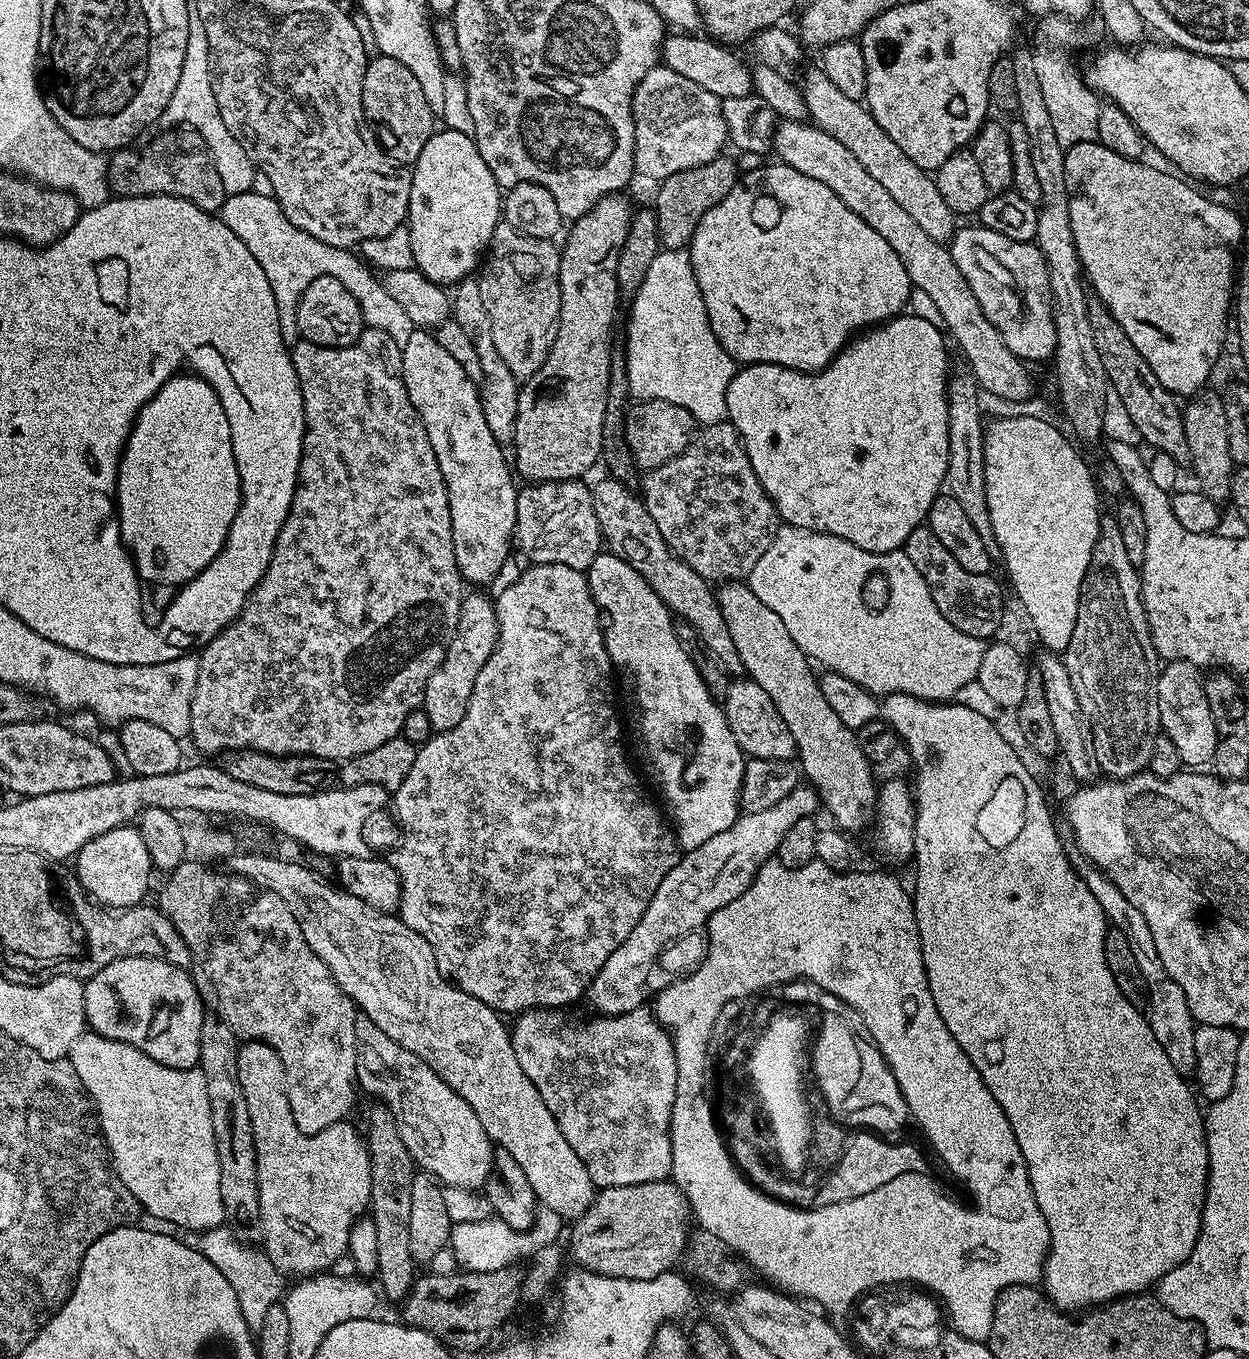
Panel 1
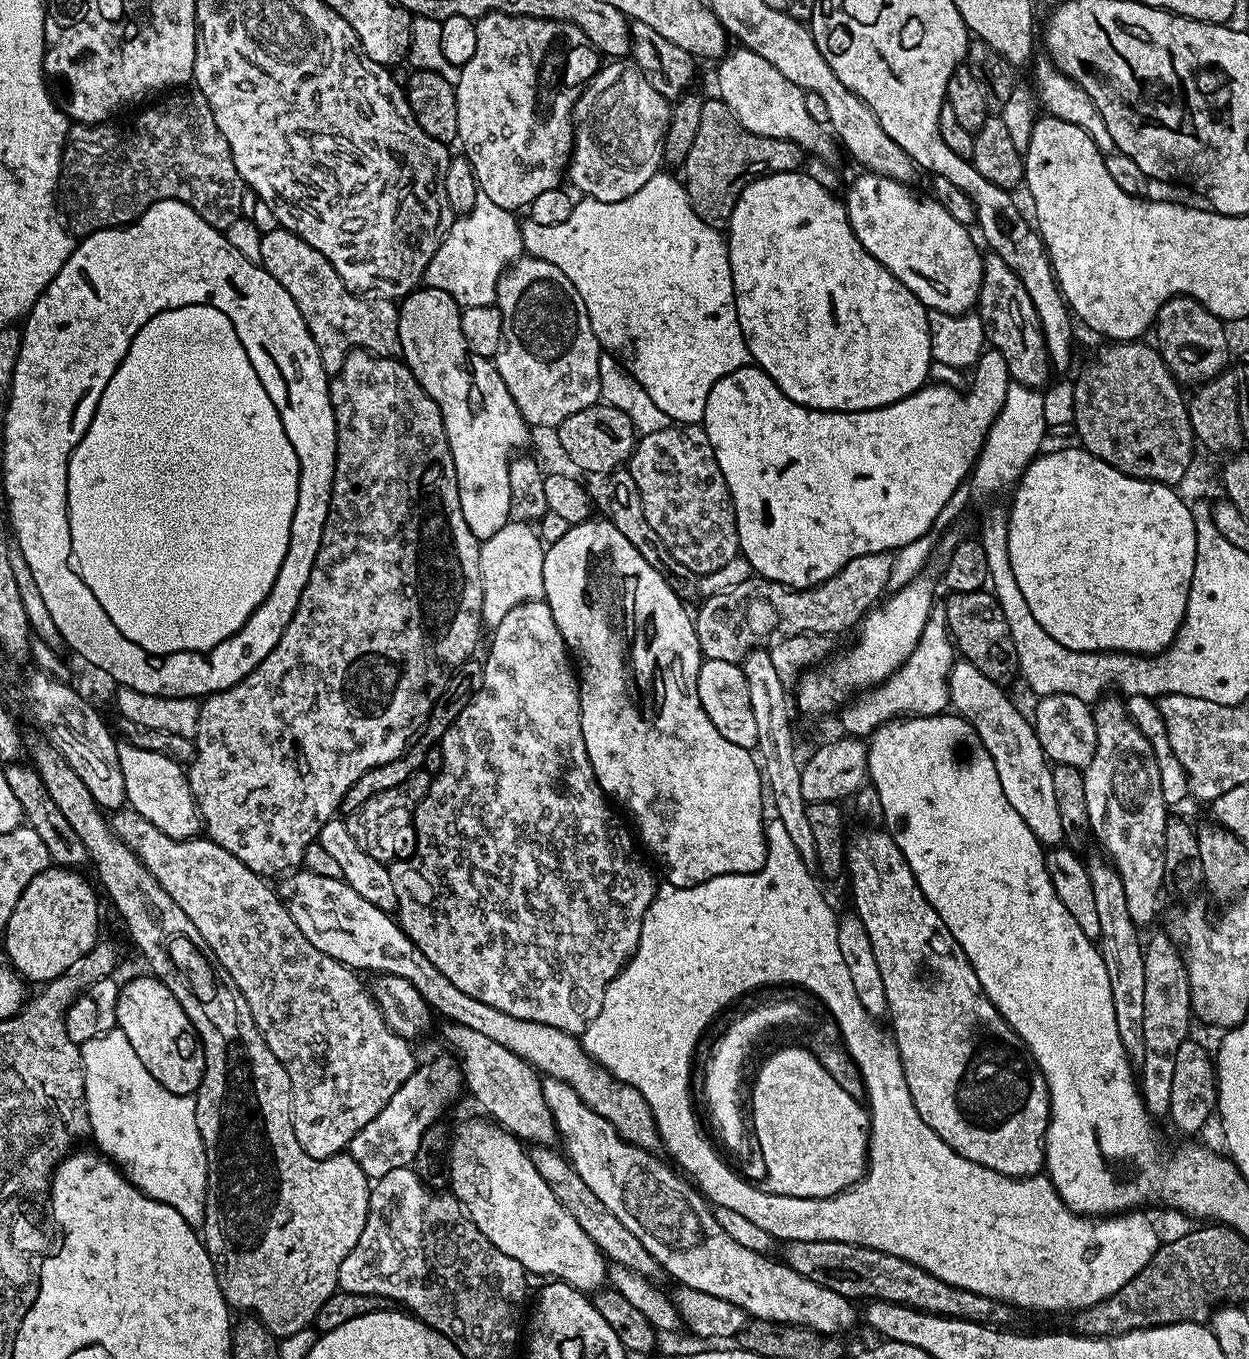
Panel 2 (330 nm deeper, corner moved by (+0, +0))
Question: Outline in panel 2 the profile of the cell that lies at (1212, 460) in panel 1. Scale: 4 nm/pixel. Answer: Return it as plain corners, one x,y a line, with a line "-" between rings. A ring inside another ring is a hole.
1176,296
1160,307
1154,325
1155,343
1164,365
1171,370
1177,384
1201,386
1225,371
1224,363
1230,360
1230,353
1223,328
1224,324
1217,316
1210,314
1197,300
1190,300
1187,296

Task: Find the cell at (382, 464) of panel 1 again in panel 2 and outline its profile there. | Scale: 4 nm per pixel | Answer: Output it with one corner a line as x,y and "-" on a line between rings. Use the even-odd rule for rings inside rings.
353,350
345,356
339,372
331,377
328,393
336,419
336,465
328,517
314,566
298,598
298,606
274,650
270,650
260,665
237,684
203,697
194,737
196,757
186,768
192,797
196,799
201,821
206,825
207,839
234,854
234,858
241,860
247,868
257,870
263,869
264,860
272,864
296,865
303,861
305,850
313,843
321,826
337,815
346,790
350,790
350,786
354,786
354,782
374,766
401,756
415,737
412,735
427,725
434,702
444,693
460,665
469,663
471,656
468,655
480,640
484,611
484,582
480,578
481,541
470,534
470,526
466,526
462,518
458,474
454,470
446,426
434,398
422,390
407,364
390,356
375,356
373,352
363,350

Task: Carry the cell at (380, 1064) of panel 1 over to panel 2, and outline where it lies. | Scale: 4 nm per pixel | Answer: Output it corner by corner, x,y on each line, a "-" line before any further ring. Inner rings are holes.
491,1119
464,1120
451,1133
450,1147
446,1152
446,1165
450,1177
450,1192
460,1201
468,1217
504,1254
520,1262
524,1271
533,1272
552,1280
563,1280
571,1288
585,1294
595,1293
605,1287
609,1261
599,1248
590,1242
586,1230
578,1226
574,1214
554,1198
554,1190
546,1186
546,1178
534,1170
534,1162
525,1145

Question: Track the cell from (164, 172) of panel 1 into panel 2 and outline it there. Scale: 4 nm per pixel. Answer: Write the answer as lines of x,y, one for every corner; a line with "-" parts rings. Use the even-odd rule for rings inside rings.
176,90
160,98
165,100
146,109
125,132
108,128
112,126
71,129
70,139
62,148
58,200
64,203
62,216
67,227
75,235
77,232
77,237
83,238
100,228
122,228
138,219
151,204
163,200
177,200
190,206
203,220
210,222
210,226
221,230
226,230
230,222
241,219
246,185
234,166
230,146
214,122
210,102
198,90
184,91
188,90

